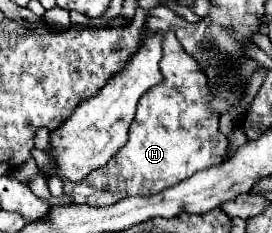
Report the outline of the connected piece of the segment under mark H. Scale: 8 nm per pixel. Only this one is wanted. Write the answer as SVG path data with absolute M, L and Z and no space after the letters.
M166 31L162 39L164 57L160 61L160 73L162 83L152 87L152 91L144 93L140 97L136 117L128 131L126 145L100 169L92 171L88 177L84 177L80 183L64 181L64 193L74 197L74 203L84 203L90 207L108 207L116 201L130 197L130 195L156 195L164 191L166 187L172 187L188 177L192 177L200 169L208 169L222 163L222 155L228 149L228 139L218 129L218 115L208 105L208 79L204 71L198 67L198 63L180 47L180 41L176 39L174 31Z

